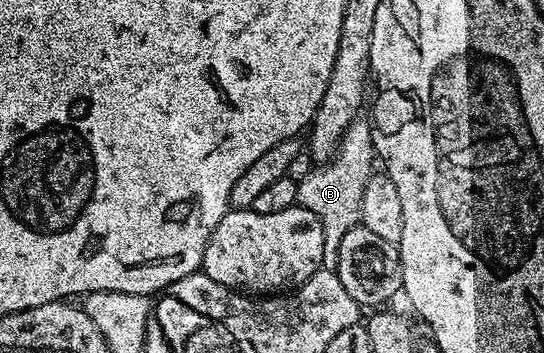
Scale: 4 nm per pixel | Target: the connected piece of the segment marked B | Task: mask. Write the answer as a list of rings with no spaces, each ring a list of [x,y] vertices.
[[[358,118],[346,130],[332,159],[313,167],[312,172],[297,183],[296,204],[310,210],[310,214],[314,214],[318,222],[322,222],[325,265],[335,265],[338,246],[346,235],[346,230],[360,223],[362,194],[366,191],[366,182],[370,182],[374,174],[372,163],[377,163],[377,160],[376,147],[372,141],[372,124],[367,119]]]

